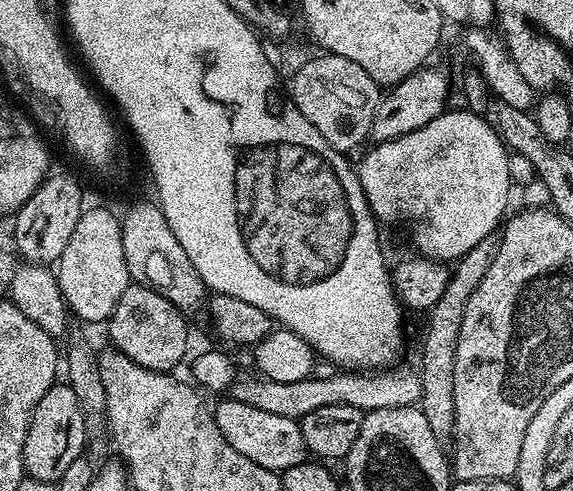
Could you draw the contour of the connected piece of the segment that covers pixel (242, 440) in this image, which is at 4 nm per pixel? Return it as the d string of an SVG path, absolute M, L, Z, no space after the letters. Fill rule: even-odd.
M230 397L222 398L218 407L212 408L215 425L219 425L219 433L227 437L227 445L243 453L255 461L255 465L263 465L263 469L271 469L275 472L283 472L291 469L291 465L299 465L306 462L309 450L303 441L300 422L291 417L283 417L266 410L257 409L255 405L243 404Z

